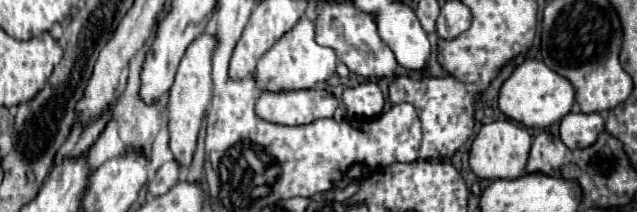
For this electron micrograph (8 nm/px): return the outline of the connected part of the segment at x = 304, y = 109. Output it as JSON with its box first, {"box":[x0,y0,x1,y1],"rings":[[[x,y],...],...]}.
{"box":[256,88,338,126],"rings":[[[324,88],[296,90],[286,94],[262,92],[256,102],[256,116],[282,126],[304,126],[318,118],[332,118],[338,102]]]}

